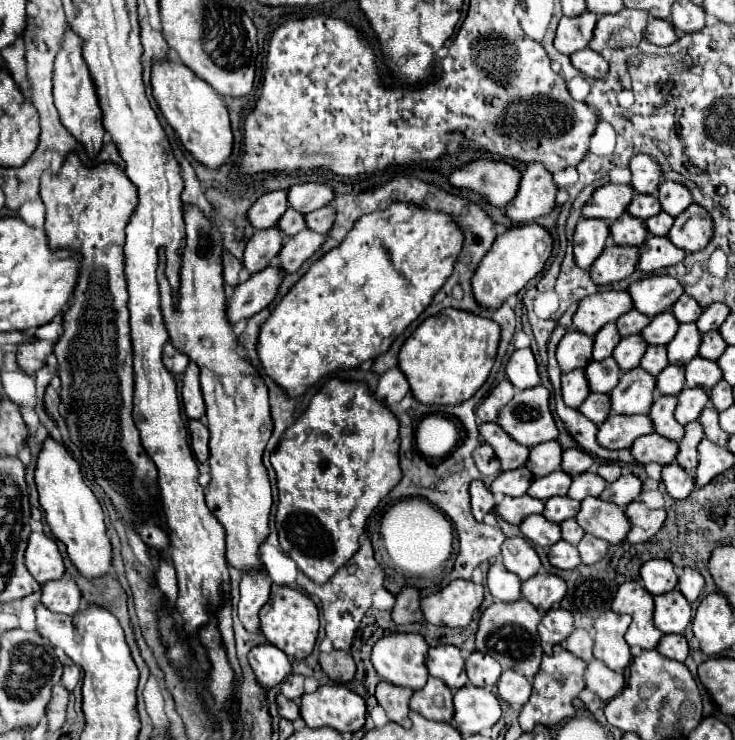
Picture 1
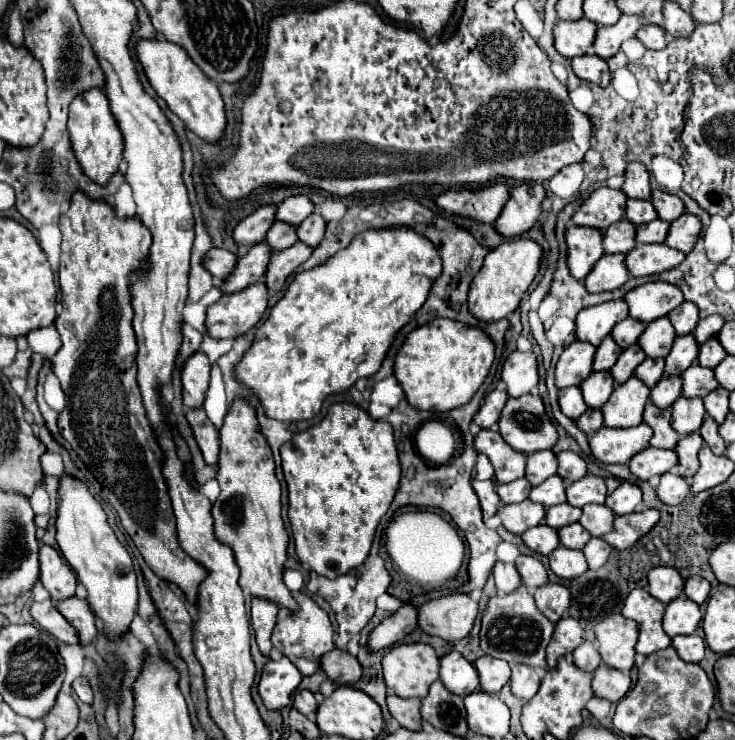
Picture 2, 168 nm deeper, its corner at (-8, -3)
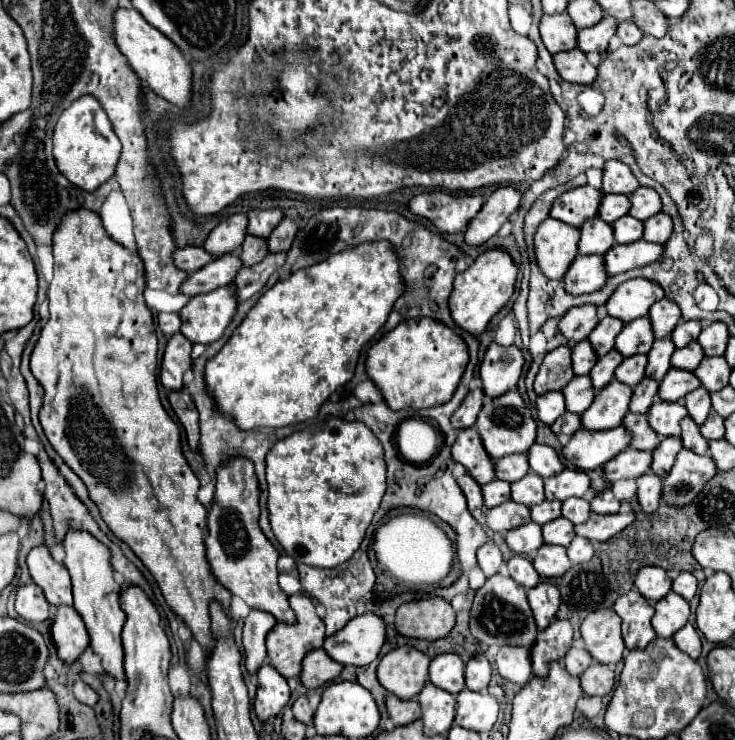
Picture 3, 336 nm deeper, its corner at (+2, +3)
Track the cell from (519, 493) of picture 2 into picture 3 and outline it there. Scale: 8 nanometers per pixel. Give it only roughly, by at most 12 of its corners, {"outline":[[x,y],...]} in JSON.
{"outline":[[493,480],[483,488],[487,508],[511,498],[511,482]]}

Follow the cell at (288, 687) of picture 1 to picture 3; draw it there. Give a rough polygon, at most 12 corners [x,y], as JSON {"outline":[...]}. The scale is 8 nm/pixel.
{"outline":[[299,696],[291,710],[299,722],[311,724],[313,710],[307,696]]}

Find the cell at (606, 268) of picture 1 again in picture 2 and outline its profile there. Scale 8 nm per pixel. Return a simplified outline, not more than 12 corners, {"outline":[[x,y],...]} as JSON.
{"outline":[[605,254],[585,278],[591,294],[621,288],[625,256]]}

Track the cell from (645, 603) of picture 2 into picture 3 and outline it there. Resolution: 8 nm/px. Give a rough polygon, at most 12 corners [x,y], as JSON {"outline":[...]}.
{"outline":[[639,590],[619,596],[613,608],[623,620],[629,650],[657,638],[655,610]]}

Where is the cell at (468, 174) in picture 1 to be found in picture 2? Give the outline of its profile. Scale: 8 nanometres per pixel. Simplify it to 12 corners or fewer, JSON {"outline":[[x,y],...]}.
{"outline":[[509,188],[447,190],[435,204],[449,214],[491,224]]}

